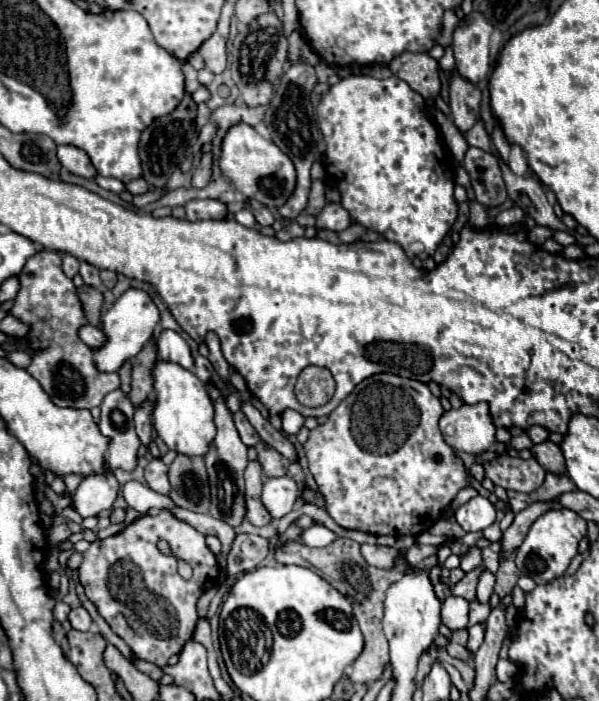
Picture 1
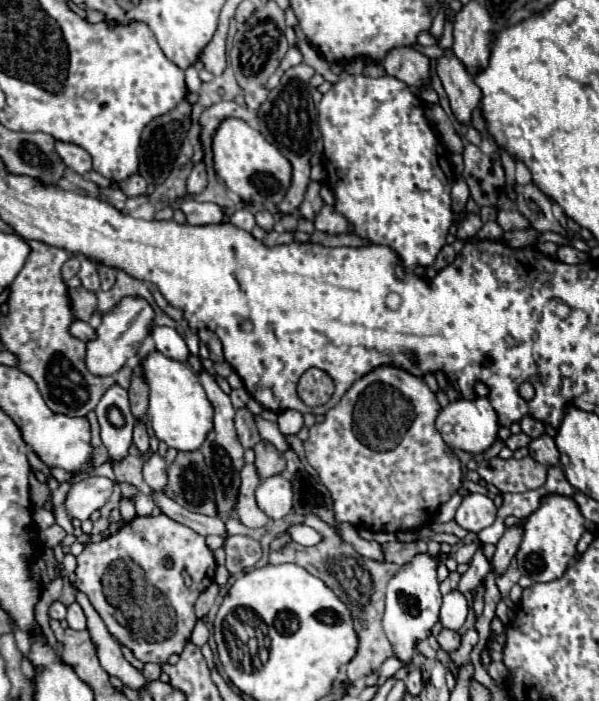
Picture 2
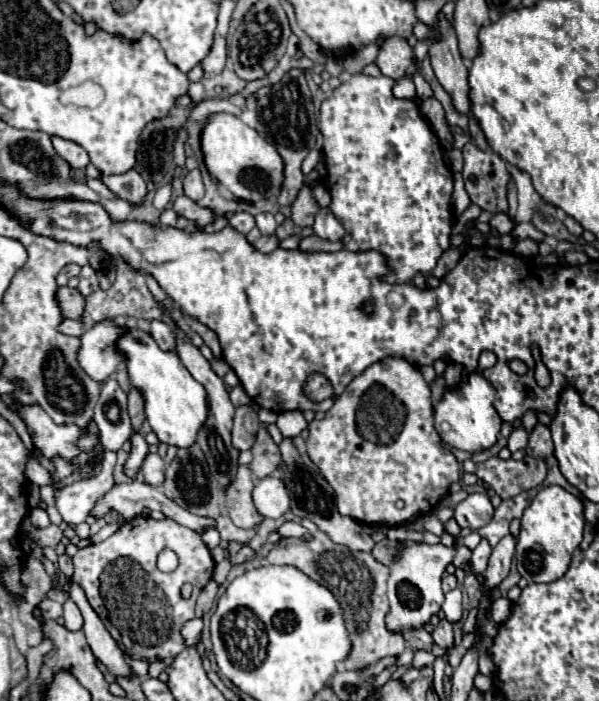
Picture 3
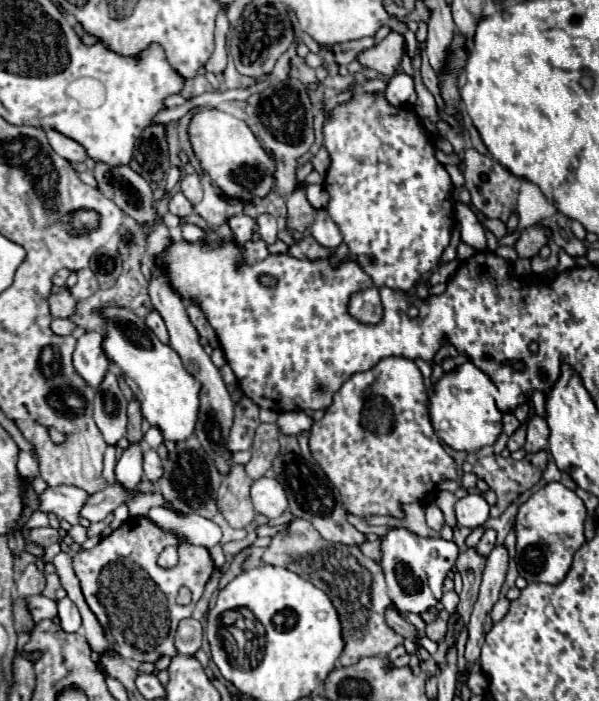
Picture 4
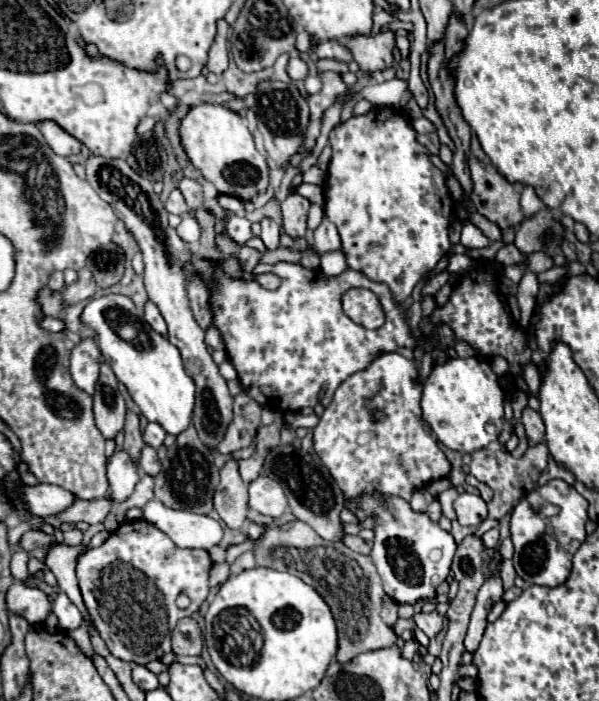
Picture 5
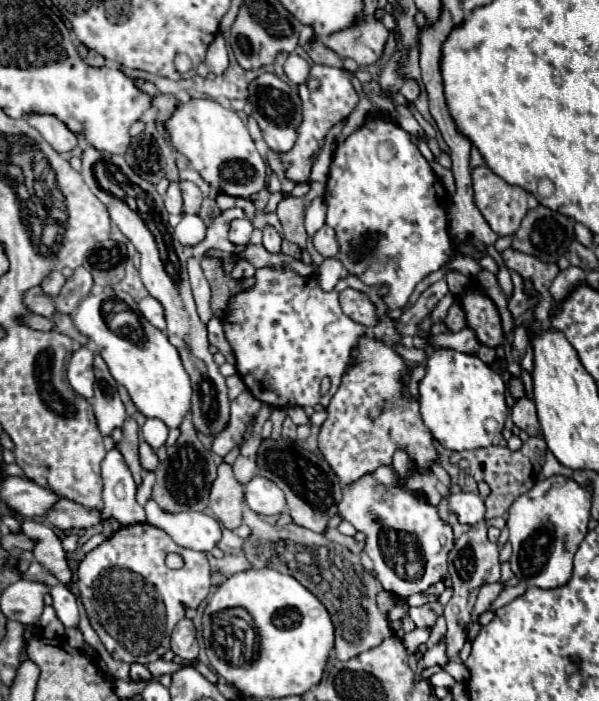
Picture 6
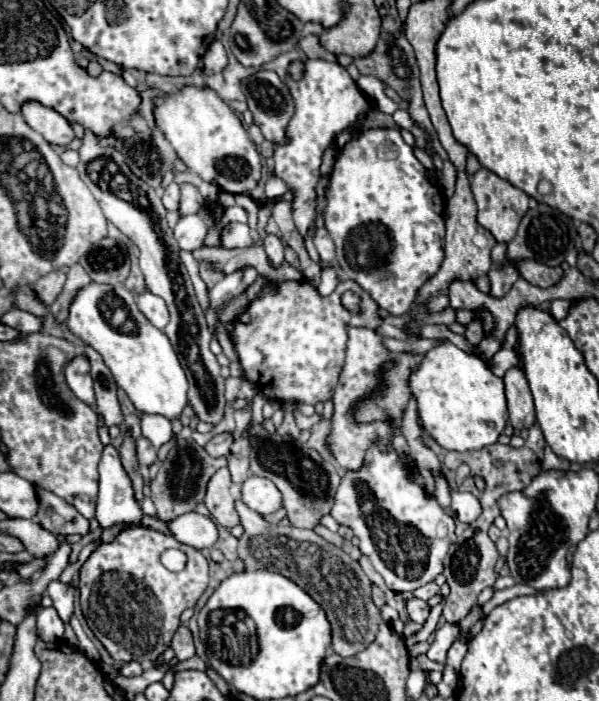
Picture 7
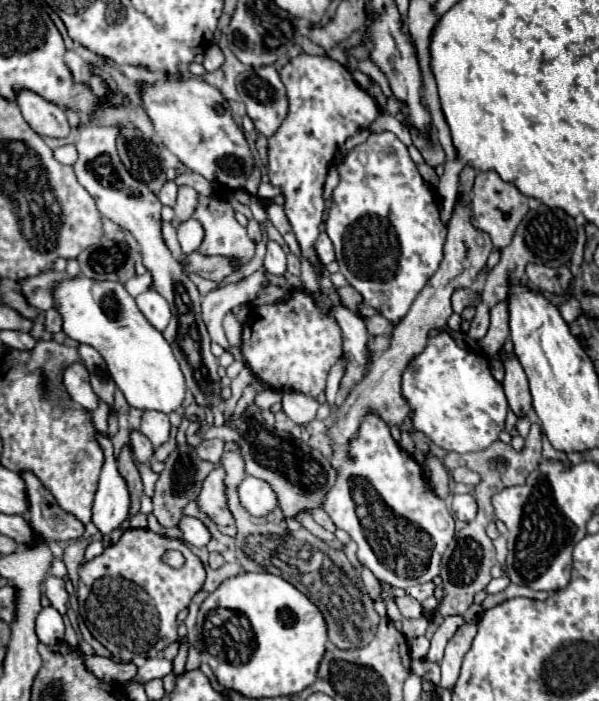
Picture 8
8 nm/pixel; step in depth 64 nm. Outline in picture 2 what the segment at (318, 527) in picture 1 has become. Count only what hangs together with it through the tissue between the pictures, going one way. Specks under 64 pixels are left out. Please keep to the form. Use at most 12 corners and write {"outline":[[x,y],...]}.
{"outline":[[294,524],[286,532],[302,546],[314,546],[322,540],[306,524]]}

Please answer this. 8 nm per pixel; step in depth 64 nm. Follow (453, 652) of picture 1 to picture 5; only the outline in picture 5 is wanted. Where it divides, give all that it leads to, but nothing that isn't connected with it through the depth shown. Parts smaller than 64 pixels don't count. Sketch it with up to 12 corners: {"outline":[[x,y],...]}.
{"outline":[[444,604],[432,612],[416,612],[412,620],[434,638],[442,628]]}

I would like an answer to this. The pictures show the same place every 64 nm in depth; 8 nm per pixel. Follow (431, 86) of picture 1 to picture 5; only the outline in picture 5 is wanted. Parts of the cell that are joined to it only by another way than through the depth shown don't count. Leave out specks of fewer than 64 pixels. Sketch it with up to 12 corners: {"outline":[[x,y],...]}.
{"outline":[[394,34],[346,36],[360,70],[382,70],[392,62]]}

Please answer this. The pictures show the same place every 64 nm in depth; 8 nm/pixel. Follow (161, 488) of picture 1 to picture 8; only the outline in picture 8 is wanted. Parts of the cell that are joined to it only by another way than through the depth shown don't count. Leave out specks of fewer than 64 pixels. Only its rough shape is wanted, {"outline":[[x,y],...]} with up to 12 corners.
{"outline":[[130,432],[130,448],[138,462],[152,460],[154,446],[142,432]]}

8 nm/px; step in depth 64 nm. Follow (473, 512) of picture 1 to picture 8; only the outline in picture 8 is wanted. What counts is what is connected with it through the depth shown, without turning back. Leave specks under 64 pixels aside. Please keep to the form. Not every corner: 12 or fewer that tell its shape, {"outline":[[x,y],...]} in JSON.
{"outline":[[456,494],[452,514],[470,522],[476,516],[476,502],[470,494]]}

